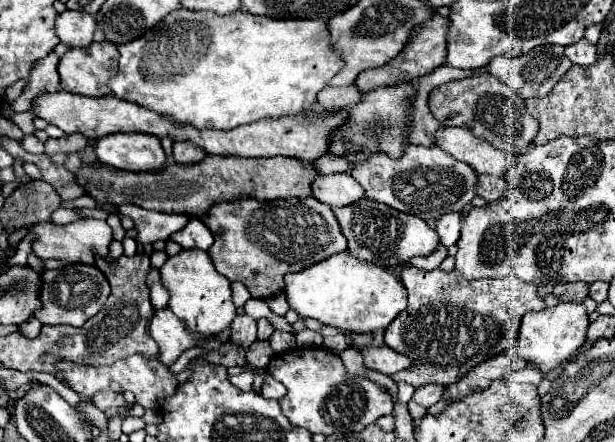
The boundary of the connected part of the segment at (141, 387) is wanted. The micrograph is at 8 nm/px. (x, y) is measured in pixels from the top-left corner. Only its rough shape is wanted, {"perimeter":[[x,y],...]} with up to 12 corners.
{"perimeter":[[141,353],[101,367],[65,359],[65,385],[93,404],[99,391],[131,391],[161,409],[179,387],[159,357]]}

